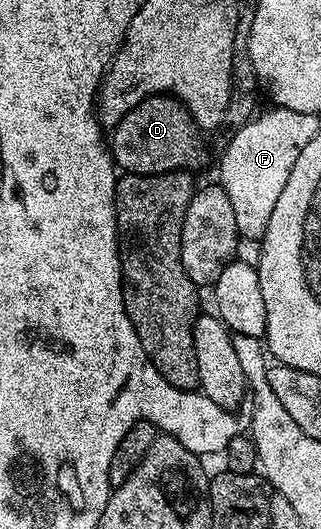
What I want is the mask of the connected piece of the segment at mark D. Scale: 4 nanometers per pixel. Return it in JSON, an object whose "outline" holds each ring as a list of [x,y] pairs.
{"outline":[[[161,94],[132,106],[108,136],[115,165],[131,176],[159,176],[165,172],[194,170],[202,160],[203,133],[177,97]]]}

